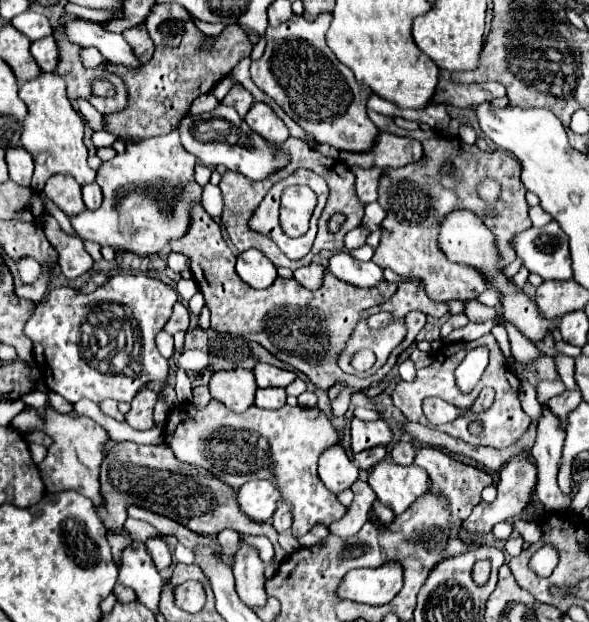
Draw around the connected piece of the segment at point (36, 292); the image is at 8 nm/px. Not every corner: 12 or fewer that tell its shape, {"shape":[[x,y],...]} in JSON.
{"shape":[[41,268],[39,278],[16,291],[16,296],[31,300],[35,306],[43,302],[51,270]]}

